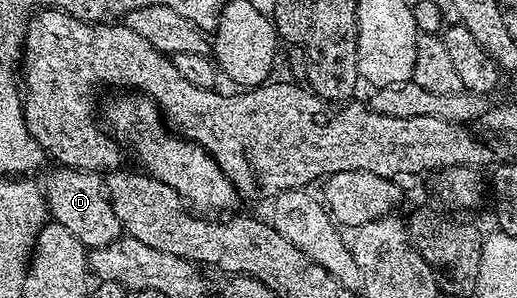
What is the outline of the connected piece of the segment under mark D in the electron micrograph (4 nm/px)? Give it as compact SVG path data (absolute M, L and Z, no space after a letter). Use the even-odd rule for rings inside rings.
M56 166L53 169L53 172L42 180L43 196L48 206L49 217L55 223L66 226L66 230L70 230L70 234L74 234L74 238L78 238L78 242L84 245L85 249L105 248L107 244L114 242L121 235L122 229L108 201L108 192L104 189L103 179L97 173L79 172L76 168Z

